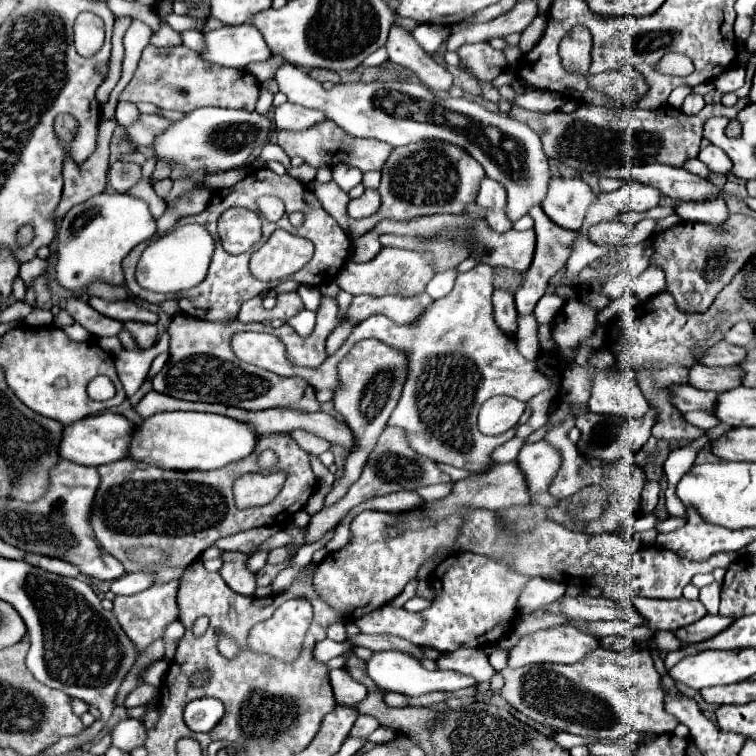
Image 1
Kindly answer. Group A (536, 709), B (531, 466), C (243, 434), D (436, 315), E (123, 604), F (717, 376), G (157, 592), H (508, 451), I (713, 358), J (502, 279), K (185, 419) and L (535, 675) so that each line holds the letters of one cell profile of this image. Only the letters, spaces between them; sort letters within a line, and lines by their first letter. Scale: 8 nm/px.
A L
B
C K
D
E G
F
H
I
J

